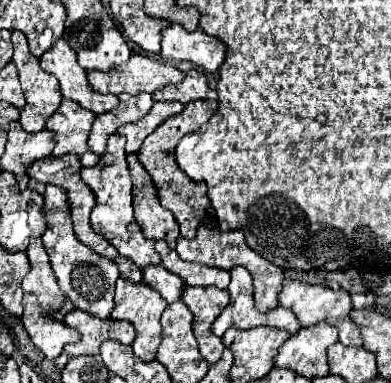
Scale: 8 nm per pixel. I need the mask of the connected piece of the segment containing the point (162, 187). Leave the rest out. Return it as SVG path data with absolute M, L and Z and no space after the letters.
M208 99L188 103L180 115L166 119L150 137L146 137L140 151L138 151L140 163L146 167L146 171L150 173L150 177L154 181L154 187L160 197L160 205L166 207L168 211L172 211L174 219L180 225L180 235L186 239L194 239L198 225L212 217L212 207L210 207L210 199L206 195L206 185L192 181L184 171L180 171L180 167L174 159L174 147L180 137L198 131L214 115L216 109L218 109L218 103L208 101Z

